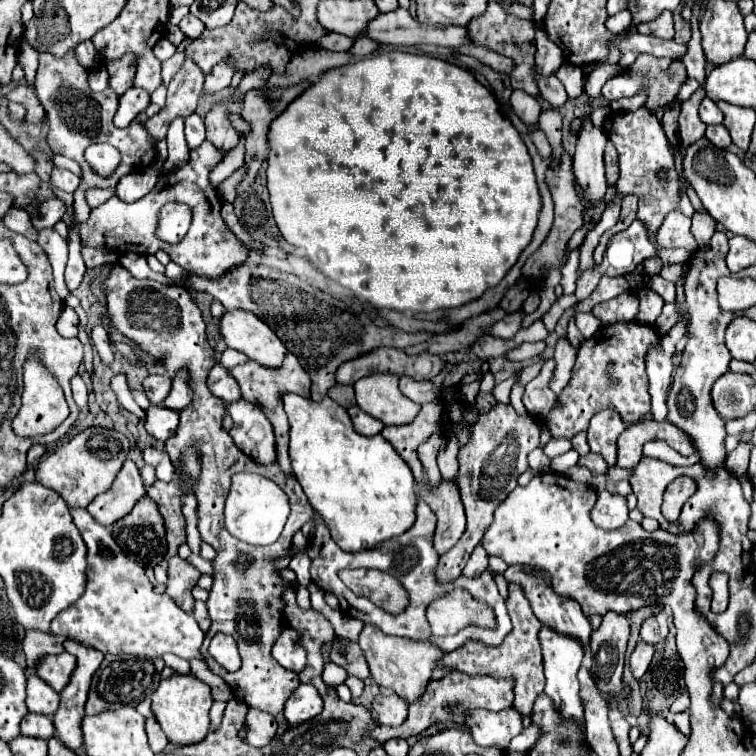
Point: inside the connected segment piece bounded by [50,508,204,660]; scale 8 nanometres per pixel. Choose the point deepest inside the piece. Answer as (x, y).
(119, 613)

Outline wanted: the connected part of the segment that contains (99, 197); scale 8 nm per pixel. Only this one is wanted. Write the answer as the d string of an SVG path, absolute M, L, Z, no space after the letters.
M91 188L90 190L86 191L85 196L90 207L96 208L112 198L112 196L114 196L114 192L116 192L115 188Z

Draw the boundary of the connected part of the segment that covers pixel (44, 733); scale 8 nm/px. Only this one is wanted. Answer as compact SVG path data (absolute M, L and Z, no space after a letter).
M28 712L26 718L22 718L22 726L20 728L22 728L22 734L32 736L32 738L42 738L42 740L52 738L52 734L54 734L54 724L44 714Z

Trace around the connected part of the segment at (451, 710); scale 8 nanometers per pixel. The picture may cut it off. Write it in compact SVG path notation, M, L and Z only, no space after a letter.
M452 672L440 680L432 680L426 686L426 694L422 694L422 698L418 702L412 702L408 706L408 718L404 724L400 726L374 726L370 730L370 736L378 742L384 744L390 738L408 738L408 736L416 736L420 732L424 732L430 724L434 722L448 722L450 724L462 724L464 722L464 714L474 710L474 708L486 708L486 710L504 710L512 706L512 682L510 680L496 680L490 676L466 676L466 674L458 674Z

